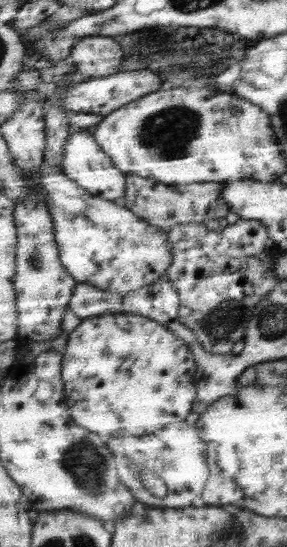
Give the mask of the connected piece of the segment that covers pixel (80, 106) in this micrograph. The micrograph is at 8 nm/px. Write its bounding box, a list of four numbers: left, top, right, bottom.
[61,70,169,115]

